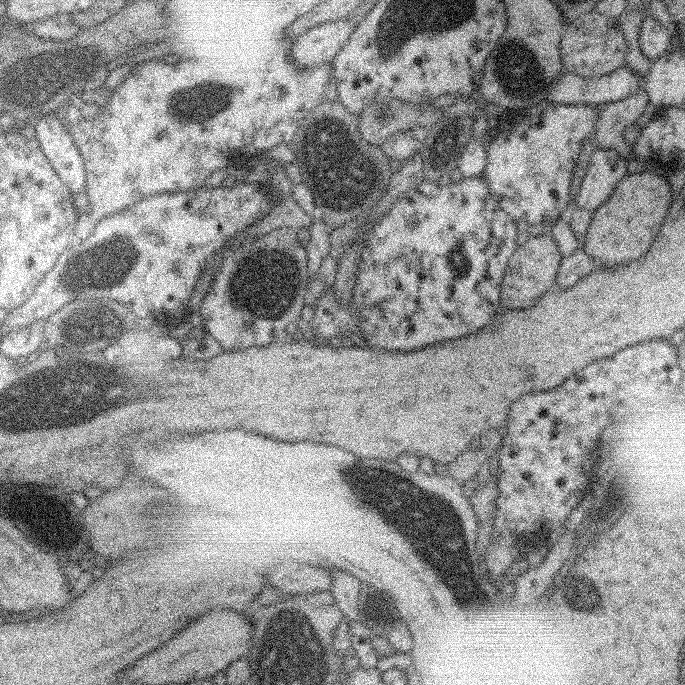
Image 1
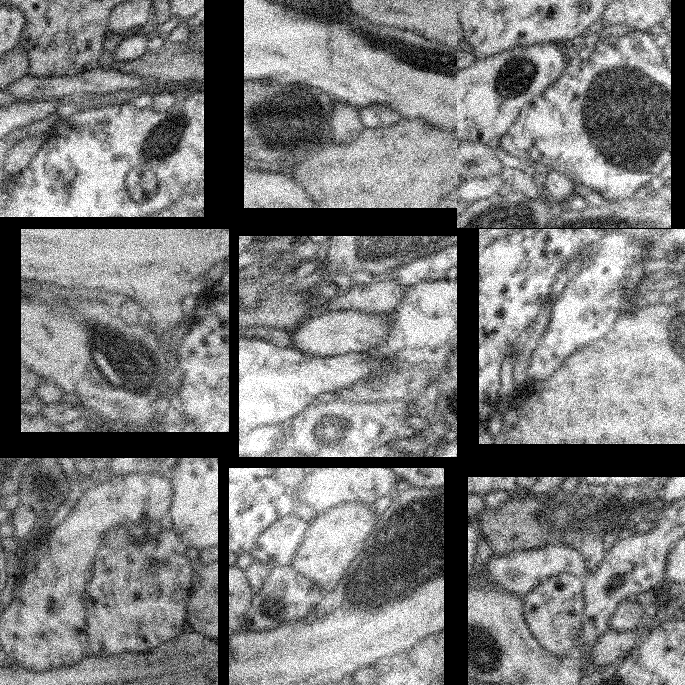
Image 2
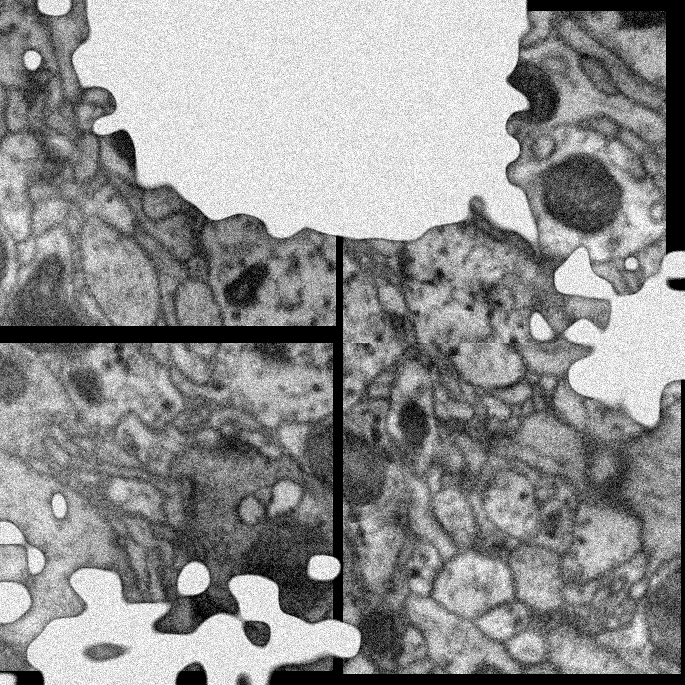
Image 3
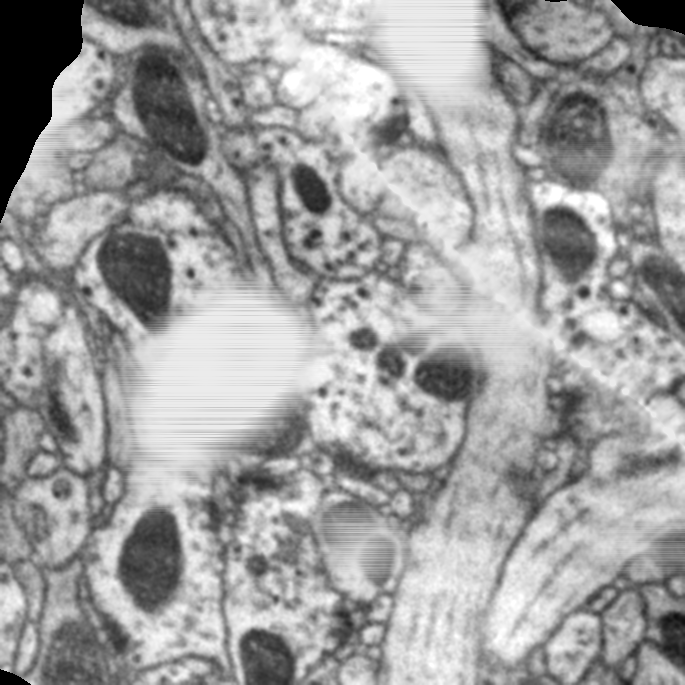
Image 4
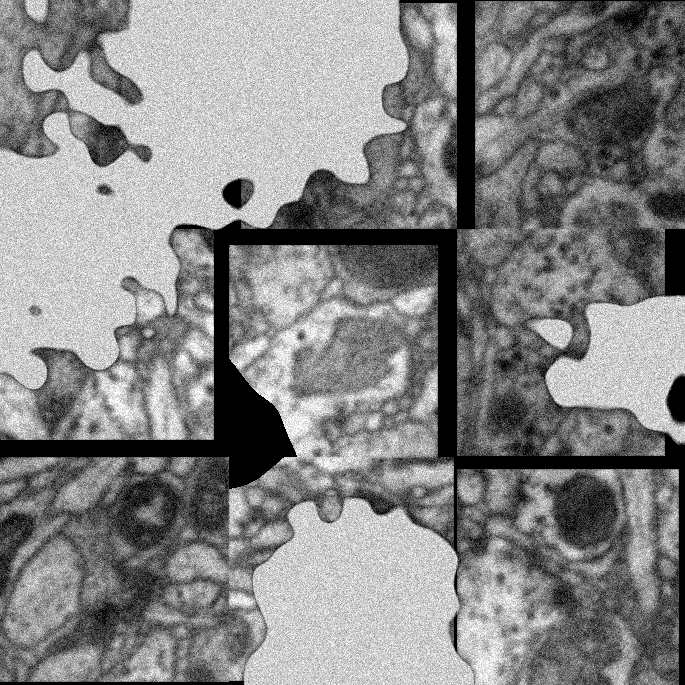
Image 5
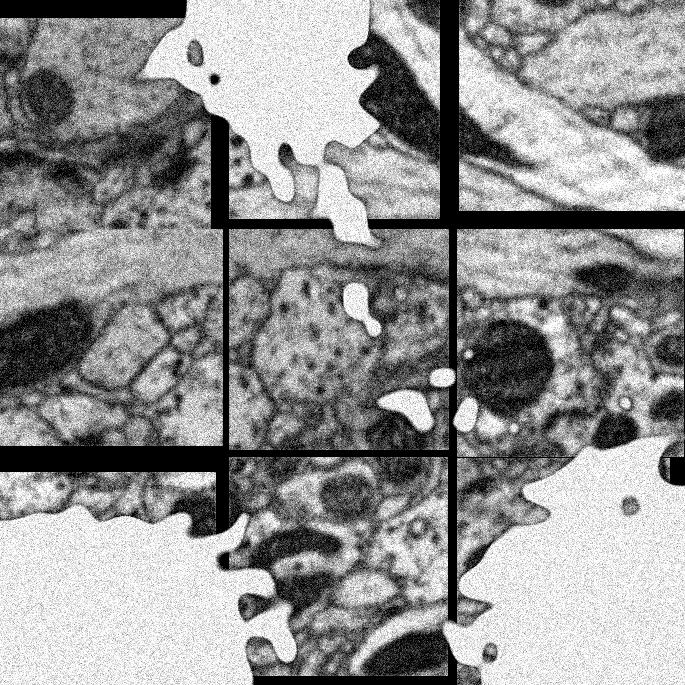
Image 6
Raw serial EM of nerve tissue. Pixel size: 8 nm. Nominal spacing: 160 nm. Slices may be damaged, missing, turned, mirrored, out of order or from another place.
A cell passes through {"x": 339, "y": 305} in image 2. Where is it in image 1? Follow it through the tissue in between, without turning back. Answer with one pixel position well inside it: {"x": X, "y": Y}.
{"x": 345, "y": 0}

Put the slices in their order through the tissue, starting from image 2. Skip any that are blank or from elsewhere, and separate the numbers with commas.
2, 6, 1, 4, 3, 5

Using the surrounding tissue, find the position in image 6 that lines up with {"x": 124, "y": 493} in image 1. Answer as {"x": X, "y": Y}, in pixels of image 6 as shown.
{"x": 682, "y": 161}

